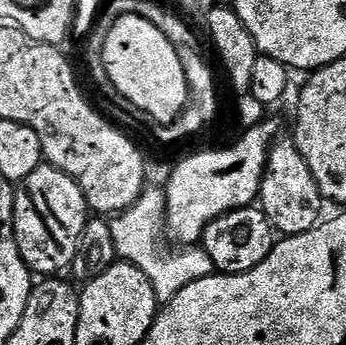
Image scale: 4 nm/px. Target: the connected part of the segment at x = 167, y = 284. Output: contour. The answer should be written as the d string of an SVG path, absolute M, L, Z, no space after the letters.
M153 185L146 188L138 201L127 211L110 220L117 257L122 262L134 264L149 277L155 296L161 305L171 303L173 297L185 285L214 274L215 271L212 258L201 247L187 247L179 249L177 253L167 249L168 244L164 237L166 212L166 192Z

